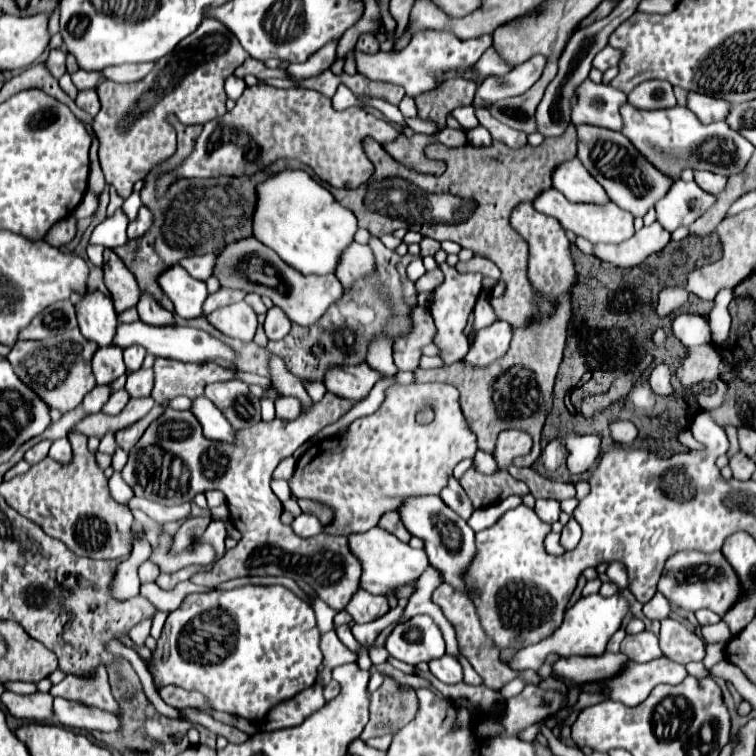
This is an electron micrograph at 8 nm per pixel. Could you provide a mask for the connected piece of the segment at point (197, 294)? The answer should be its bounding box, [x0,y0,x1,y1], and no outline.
[157,265,207,319]

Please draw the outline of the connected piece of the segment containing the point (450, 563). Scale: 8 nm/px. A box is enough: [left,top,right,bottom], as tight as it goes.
[397,495,475,593]

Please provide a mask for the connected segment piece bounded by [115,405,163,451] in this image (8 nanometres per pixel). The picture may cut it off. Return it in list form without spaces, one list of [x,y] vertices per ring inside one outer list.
[[[155,405],[155,409],[151,409],[151,413],[147,413],[143,419],[139,419],[135,425],[117,431],[115,433],[117,447],[121,447],[123,451],[129,451],[135,445],[135,441],[139,441],[139,437],[143,435],[143,429],[147,429],[147,425],[151,421],[155,421],[155,417],[159,417],[159,413],[163,413],[163,407],[161,405]]]

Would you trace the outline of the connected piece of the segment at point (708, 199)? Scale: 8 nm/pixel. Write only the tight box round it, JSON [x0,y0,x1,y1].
[655,181,715,231]

